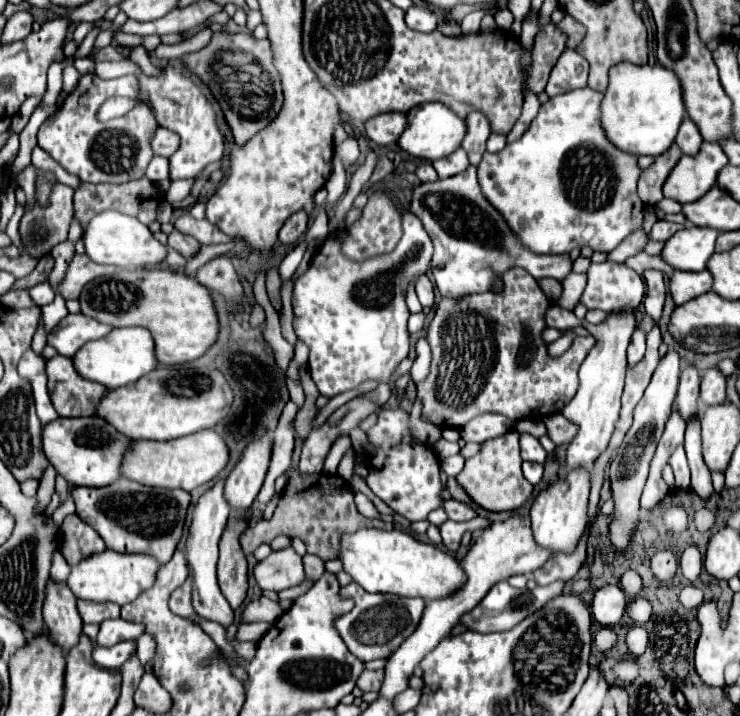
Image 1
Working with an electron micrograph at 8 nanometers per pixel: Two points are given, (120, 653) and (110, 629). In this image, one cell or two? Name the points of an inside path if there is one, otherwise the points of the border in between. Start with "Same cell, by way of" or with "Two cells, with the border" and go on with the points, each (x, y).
Two cells, with the border (94, 643), (97, 643), (100, 647), (110, 648), (111, 646), (115, 646), (115, 644), (120, 644), (126, 642), (127, 640), (137, 640)

